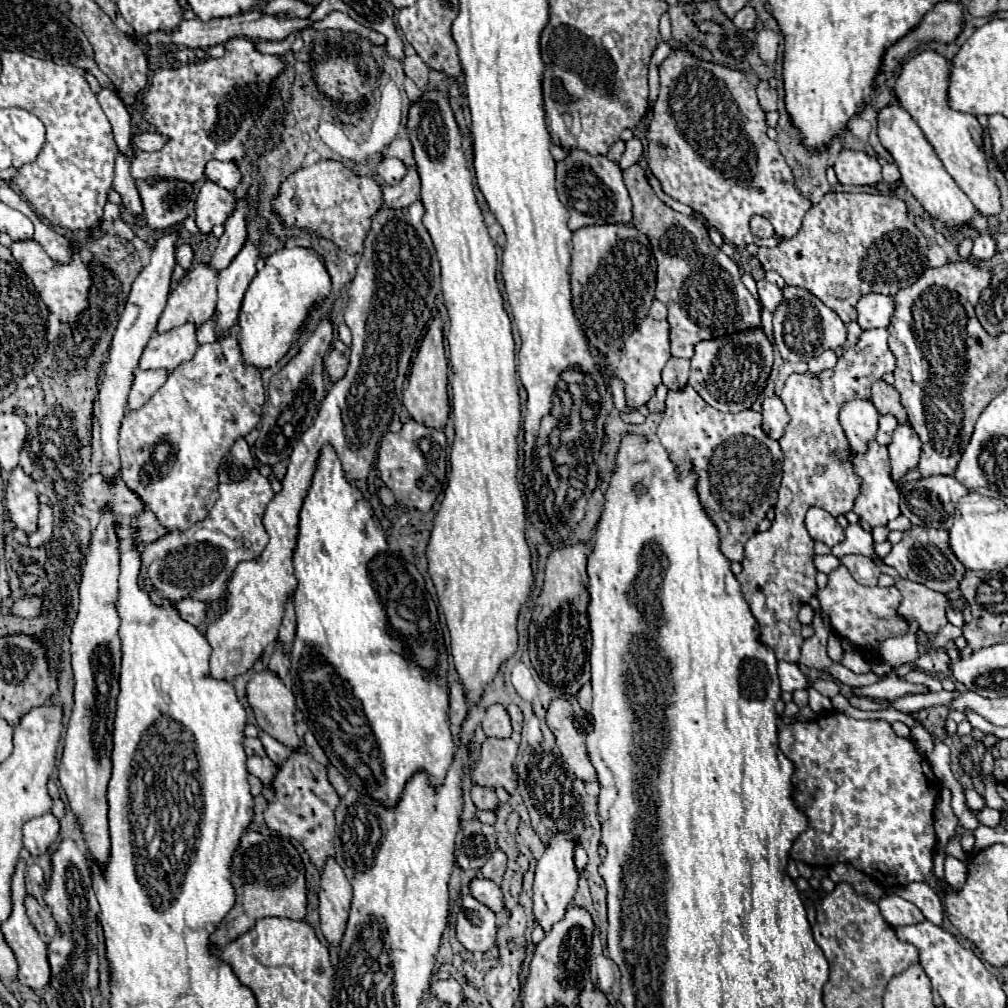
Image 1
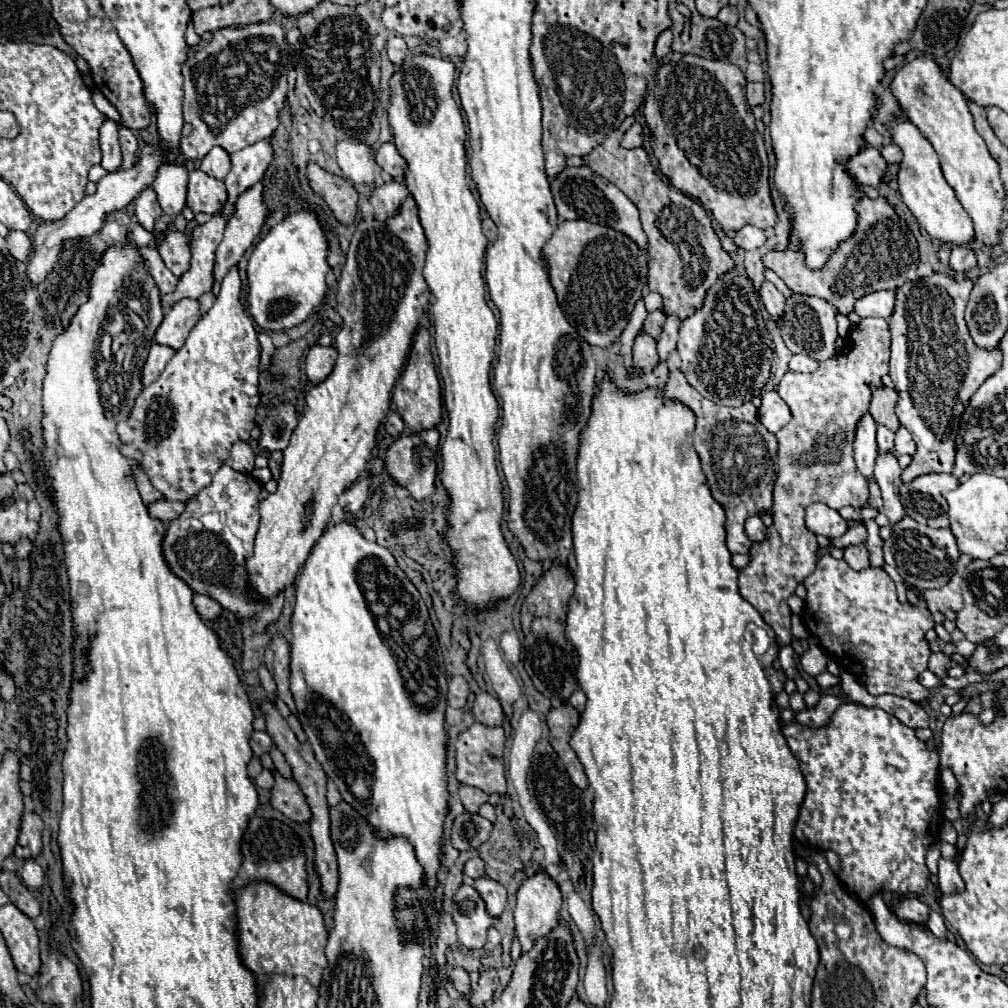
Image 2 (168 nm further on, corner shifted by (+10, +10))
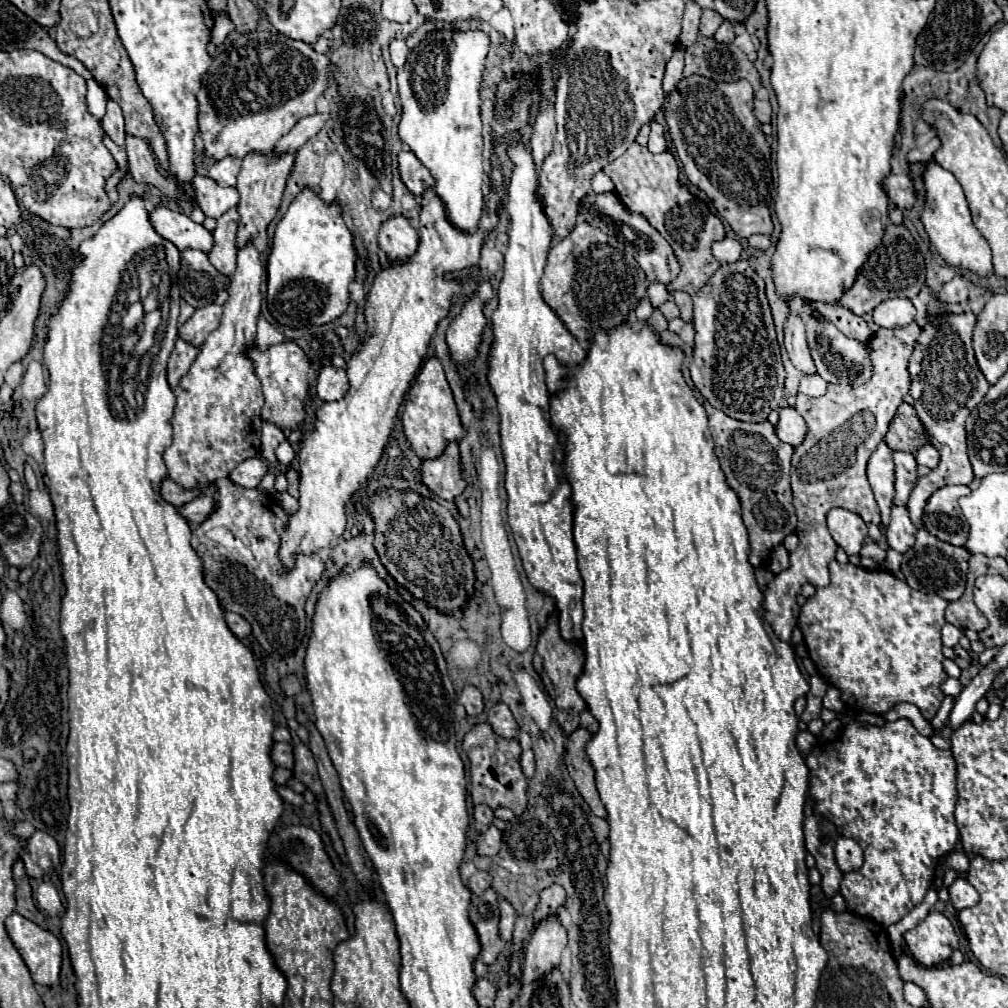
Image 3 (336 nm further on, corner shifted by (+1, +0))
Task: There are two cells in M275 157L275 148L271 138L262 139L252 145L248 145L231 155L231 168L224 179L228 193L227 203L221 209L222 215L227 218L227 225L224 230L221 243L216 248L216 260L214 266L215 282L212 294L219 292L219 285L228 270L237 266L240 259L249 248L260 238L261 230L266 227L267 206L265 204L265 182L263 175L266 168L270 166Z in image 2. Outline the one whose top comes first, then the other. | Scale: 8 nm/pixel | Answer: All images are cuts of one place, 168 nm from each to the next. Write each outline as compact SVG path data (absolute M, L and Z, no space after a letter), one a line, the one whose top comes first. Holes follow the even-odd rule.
M271 138L262 139L231 155L231 168L224 179L228 193L227 203L221 209L224 217L230 217L238 194L250 189L255 182L263 180L266 168L275 157Z
M261 180L251 185L250 189L243 190L242 193L238 194L236 202L234 202L233 211L230 217L227 217L227 225L224 230L222 241L216 248L214 266L215 282L212 288L212 294L216 295L219 292L219 285L221 284L222 278L228 273L228 270L237 266L247 250L253 248L258 238L260 238L260 231L266 227L265 220L267 216L265 182Z

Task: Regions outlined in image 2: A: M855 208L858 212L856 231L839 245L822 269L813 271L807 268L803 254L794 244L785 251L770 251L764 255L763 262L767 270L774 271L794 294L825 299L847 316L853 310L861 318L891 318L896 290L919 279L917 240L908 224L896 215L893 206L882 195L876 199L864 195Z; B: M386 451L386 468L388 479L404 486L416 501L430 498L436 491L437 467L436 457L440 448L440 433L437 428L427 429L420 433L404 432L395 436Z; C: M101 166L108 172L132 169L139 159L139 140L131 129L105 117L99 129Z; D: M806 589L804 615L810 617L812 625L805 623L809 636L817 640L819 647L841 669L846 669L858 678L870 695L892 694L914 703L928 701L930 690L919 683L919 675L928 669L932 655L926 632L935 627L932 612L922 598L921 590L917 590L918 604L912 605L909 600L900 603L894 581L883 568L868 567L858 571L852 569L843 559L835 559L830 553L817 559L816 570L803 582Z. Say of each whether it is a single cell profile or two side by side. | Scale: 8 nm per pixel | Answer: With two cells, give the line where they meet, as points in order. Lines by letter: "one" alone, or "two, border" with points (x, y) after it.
A: two, border (895, 291), (883, 289), (868, 292), (855, 301), (853, 309)
B: one
C: two, border (119, 126), (118, 143), (121, 152), (121, 162), (117, 170)
D: one

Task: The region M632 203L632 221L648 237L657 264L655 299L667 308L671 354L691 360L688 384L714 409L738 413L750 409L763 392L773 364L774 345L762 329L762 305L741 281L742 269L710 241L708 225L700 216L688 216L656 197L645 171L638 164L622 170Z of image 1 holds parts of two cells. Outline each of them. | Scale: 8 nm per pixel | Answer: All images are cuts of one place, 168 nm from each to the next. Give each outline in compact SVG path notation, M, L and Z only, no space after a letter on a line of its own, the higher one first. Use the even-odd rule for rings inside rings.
M638 164L622 170L632 203L632 221L648 237L657 264L655 299L667 308L671 354L692 360L700 341L724 338L762 328L762 305L741 281L742 269L710 241L708 225L700 216L688 216L656 197Z
M762 328L697 343L691 360L688 384L714 409L738 413L750 409L763 392L773 364L774 345Z

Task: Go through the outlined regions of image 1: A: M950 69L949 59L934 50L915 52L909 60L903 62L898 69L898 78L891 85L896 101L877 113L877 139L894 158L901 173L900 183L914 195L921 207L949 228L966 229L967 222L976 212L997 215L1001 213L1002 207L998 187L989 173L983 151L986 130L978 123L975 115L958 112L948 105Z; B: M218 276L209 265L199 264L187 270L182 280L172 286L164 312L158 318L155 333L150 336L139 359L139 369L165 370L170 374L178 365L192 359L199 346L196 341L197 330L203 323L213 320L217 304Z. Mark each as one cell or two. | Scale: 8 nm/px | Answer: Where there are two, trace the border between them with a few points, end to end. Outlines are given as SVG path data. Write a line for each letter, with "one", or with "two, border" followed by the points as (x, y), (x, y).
A: two, border (895, 101), (911, 116), (945, 171), (967, 196), (977, 211)
B: two, border (196, 330), (191, 322), (186, 322), (183, 325), (175, 326), (161, 333), (155, 332)

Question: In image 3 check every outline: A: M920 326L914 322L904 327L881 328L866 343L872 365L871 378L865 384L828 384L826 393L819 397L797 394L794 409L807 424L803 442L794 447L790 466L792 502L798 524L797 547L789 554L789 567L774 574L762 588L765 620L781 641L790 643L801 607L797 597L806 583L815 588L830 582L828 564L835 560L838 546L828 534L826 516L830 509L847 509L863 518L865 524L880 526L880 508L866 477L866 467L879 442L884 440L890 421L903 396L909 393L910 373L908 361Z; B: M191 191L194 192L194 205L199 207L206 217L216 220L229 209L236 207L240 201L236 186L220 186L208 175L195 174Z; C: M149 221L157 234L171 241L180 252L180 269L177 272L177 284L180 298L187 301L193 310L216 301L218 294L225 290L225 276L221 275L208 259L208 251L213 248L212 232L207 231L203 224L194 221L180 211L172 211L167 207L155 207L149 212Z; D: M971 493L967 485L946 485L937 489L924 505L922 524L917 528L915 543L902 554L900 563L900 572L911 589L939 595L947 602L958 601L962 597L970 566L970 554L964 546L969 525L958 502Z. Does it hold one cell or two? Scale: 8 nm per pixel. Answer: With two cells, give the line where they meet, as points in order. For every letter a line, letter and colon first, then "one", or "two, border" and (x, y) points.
A: one
B: one
C: two, border (179, 251), (185, 248), (194, 248), (207, 253)
D: two, border (921, 524), (937, 538), (963, 546)

